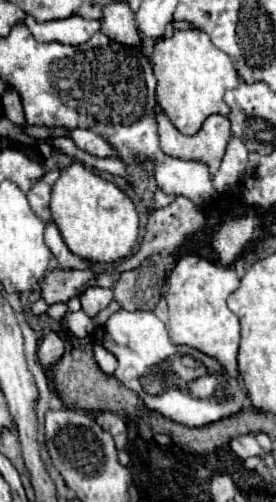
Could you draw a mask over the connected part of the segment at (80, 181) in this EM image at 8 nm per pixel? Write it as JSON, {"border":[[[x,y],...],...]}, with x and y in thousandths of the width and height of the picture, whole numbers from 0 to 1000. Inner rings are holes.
{"border":[[[257,325],[214,349],[185,380],[185,436],[243,492],[337,524],[417,524],[482,504],[504,464],[504,432],[482,400],[402,361],[366,357],[293,325]]]}

